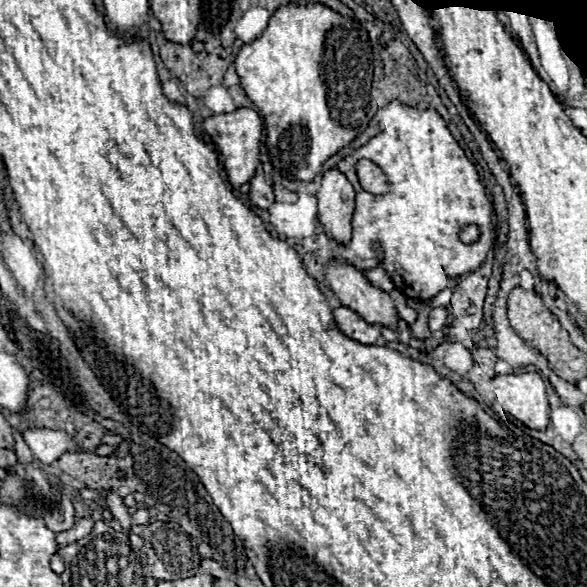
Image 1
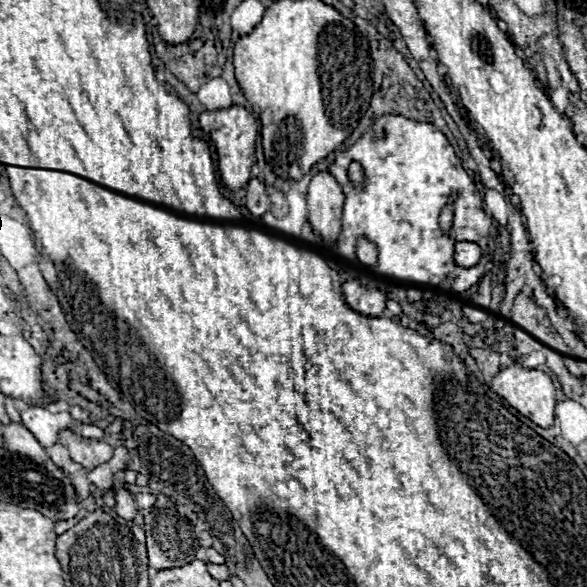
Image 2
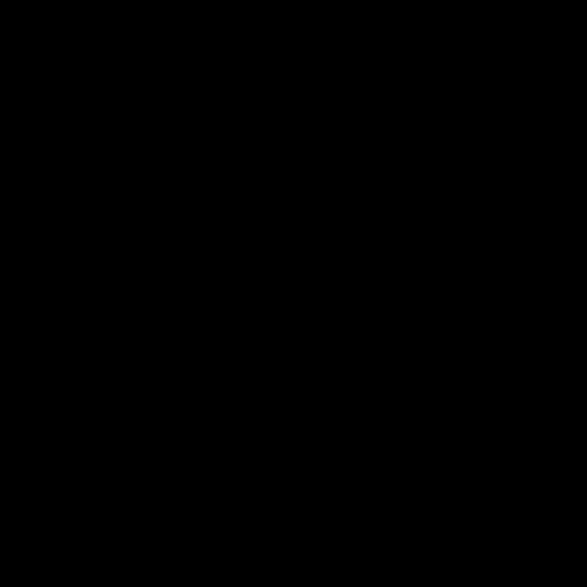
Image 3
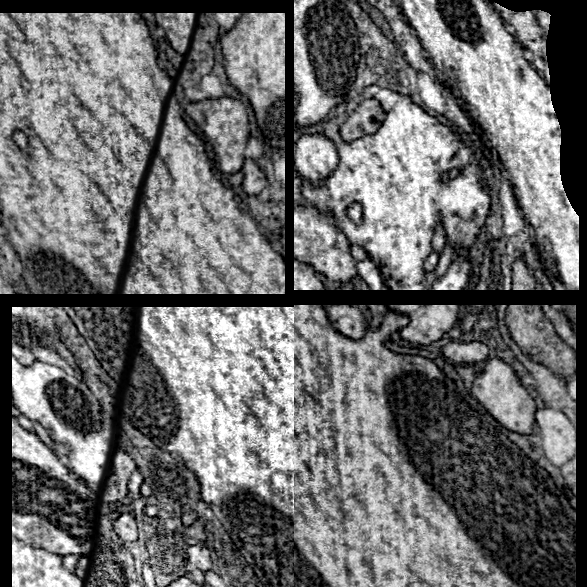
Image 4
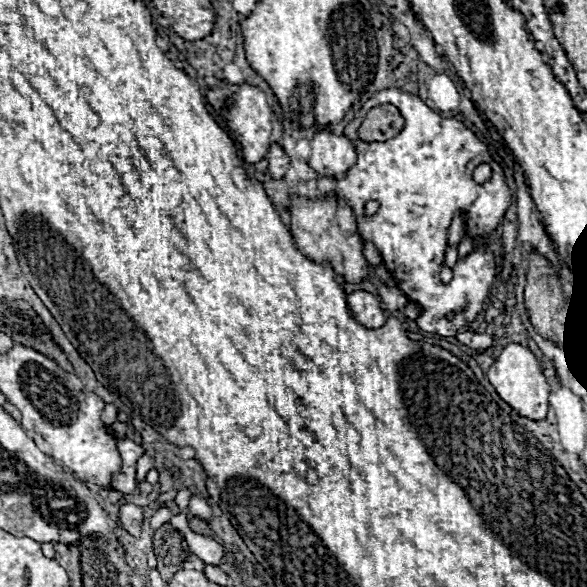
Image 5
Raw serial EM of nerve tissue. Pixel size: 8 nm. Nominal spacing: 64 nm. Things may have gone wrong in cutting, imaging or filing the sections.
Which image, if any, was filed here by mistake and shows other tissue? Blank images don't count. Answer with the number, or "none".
none

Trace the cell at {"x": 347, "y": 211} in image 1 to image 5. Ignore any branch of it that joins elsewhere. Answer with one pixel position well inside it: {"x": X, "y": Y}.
{"x": 331, "y": 155}

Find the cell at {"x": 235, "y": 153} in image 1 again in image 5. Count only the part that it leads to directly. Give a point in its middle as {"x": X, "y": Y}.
{"x": 246, "y": 110}

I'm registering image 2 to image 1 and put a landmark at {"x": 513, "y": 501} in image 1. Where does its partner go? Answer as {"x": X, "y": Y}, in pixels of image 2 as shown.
{"x": 513, "y": 485}

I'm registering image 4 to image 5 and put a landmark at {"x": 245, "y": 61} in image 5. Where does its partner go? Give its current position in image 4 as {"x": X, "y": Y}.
{"x": 226, "y": 71}

